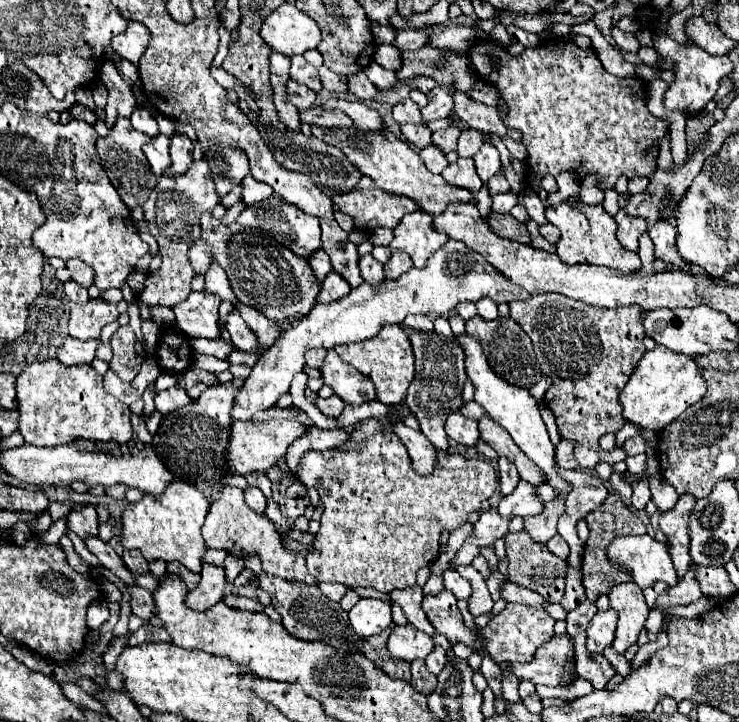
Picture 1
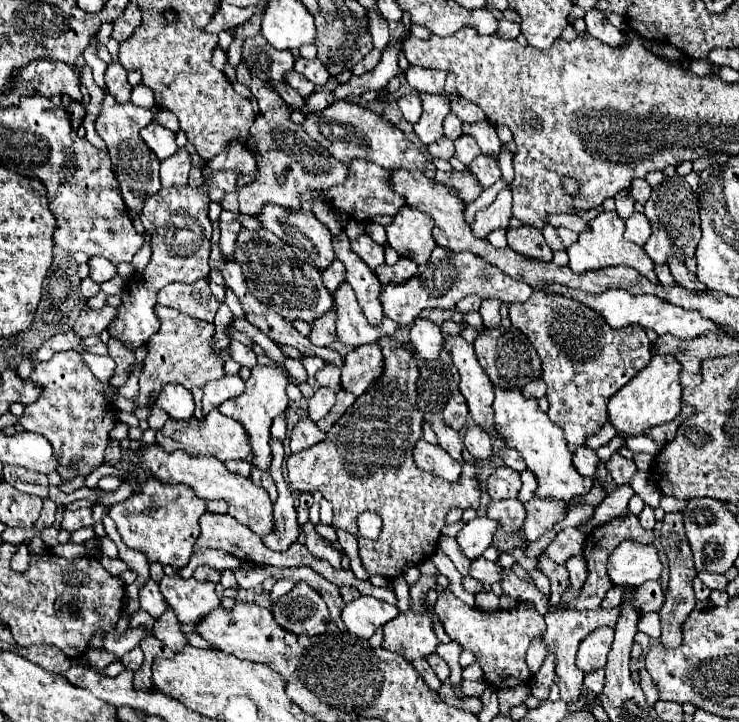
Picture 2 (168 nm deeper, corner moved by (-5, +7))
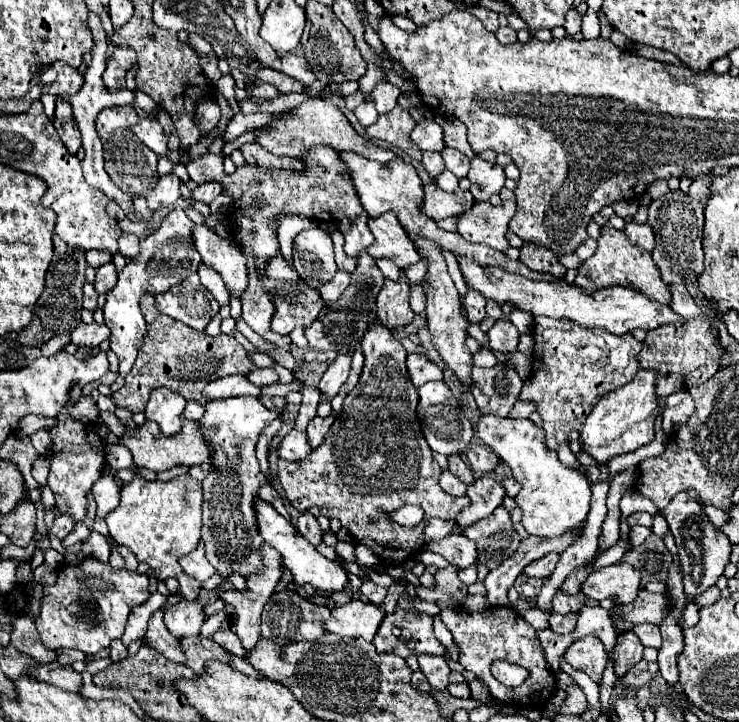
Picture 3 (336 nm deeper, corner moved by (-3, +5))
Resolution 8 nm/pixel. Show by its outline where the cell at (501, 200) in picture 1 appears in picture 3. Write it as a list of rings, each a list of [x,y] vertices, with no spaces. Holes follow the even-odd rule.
[[[508,189],[500,191],[500,199],[500,207],[494,207],[488,201],[474,203],[472,209],[458,219],[458,233],[470,243],[484,243],[492,249],[504,251],[508,247],[508,221],[516,213],[516,199]]]

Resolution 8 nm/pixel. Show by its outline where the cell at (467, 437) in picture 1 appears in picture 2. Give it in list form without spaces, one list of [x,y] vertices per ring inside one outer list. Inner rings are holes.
[[[480,425],[466,429],[464,447],[476,461],[488,461],[492,457],[492,439]]]

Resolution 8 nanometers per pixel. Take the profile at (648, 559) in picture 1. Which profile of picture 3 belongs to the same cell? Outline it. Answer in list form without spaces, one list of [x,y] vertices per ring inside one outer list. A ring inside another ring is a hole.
[[[614,563],[610,567],[592,571],[582,585],[582,591],[588,595],[588,599],[602,601],[606,597],[618,597],[620,603],[632,603],[638,595],[638,589],[640,589],[640,571],[628,563]]]

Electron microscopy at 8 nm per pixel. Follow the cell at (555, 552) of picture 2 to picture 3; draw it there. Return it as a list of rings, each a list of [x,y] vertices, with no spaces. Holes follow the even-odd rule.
[[[558,553],[544,555],[542,559],[536,559],[536,561],[532,561],[532,563],[530,563],[530,565],[524,569],[524,573],[526,573],[528,577],[546,579],[546,577],[550,577],[550,575],[552,575],[552,571],[554,571],[554,567],[556,567],[558,559],[560,559],[560,555],[558,555]]]

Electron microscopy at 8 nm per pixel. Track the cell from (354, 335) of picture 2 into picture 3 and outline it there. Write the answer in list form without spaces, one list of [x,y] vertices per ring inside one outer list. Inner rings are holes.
[[[340,351],[335,361],[328,365],[328,369],[326,369],[326,373],[324,373],[324,377],[322,377],[320,385],[318,385],[318,389],[328,399],[332,399],[336,395],[336,391],[340,391],[342,383],[348,379],[351,361],[352,353],[343,353]]]

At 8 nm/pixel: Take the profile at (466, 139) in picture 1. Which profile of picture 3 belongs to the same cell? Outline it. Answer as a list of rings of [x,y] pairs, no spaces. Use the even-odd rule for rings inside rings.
[[[446,147],[446,149],[442,149],[442,157],[446,163],[446,169],[450,169],[458,179],[466,177],[466,173],[470,169],[470,159],[462,151]]]

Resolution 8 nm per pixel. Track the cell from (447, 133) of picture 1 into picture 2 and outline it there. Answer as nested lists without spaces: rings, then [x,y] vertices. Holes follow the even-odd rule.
[[[442,137],[442,139],[438,139],[436,143],[432,143],[432,145],[428,147],[428,153],[430,153],[432,157],[442,157],[442,159],[450,161],[450,157],[454,155],[454,143],[452,143],[450,139]]]

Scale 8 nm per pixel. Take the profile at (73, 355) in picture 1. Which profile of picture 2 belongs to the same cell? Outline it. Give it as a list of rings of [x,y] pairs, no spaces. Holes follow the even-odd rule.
[[[68,331],[68,333],[58,333],[54,337],[50,337],[38,351],[30,353],[30,359],[40,363],[40,361],[48,361],[54,353],[58,351],[70,351],[70,349],[78,349],[82,343],[82,339],[74,333],[74,331]]]

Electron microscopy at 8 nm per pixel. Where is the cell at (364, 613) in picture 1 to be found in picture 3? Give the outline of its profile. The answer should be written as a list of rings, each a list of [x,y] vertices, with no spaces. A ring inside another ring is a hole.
[[[352,599],[350,603],[332,609],[332,617],[326,623],[326,631],[336,633],[340,637],[360,637],[372,643],[384,615],[384,609],[380,609],[378,605]]]

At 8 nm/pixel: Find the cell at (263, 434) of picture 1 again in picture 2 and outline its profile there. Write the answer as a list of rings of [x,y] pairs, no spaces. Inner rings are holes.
[[[218,409],[210,411],[202,421],[196,421],[194,417],[186,423],[168,419],[166,425],[160,431],[156,431],[156,443],[162,445],[162,449],[166,449],[166,451],[192,449],[192,451],[198,451],[202,455],[212,455],[218,461],[228,461],[228,459],[250,461],[250,445],[248,445],[246,431],[242,429],[242,425],[238,425],[238,421],[218,413]]]

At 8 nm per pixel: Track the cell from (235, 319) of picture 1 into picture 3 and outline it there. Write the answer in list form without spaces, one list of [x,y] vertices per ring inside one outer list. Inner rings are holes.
[[[202,263],[198,275],[200,275],[204,287],[208,287],[208,291],[218,299],[220,305],[228,305],[228,303],[230,303],[230,293],[228,293],[228,289],[226,289],[222,277],[220,277],[214,269],[210,269],[210,267],[206,267],[206,265]]]

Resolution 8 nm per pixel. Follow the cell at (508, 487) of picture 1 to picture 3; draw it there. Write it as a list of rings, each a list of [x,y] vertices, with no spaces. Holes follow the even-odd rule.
[[[476,477],[474,483],[468,485],[466,495],[472,499],[472,505],[458,513],[456,521],[458,525],[472,525],[478,519],[488,517],[504,499],[506,489],[498,477]]]

